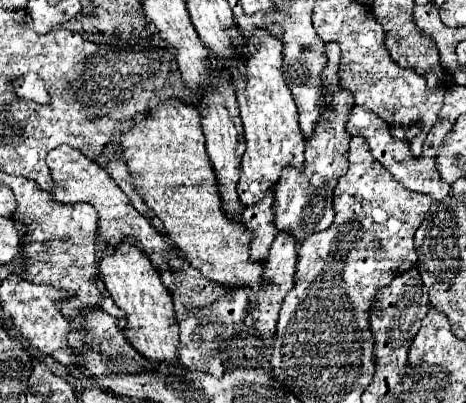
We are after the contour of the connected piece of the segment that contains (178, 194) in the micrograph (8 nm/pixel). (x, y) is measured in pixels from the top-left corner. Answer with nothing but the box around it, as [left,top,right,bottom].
[121,100,265,290]

